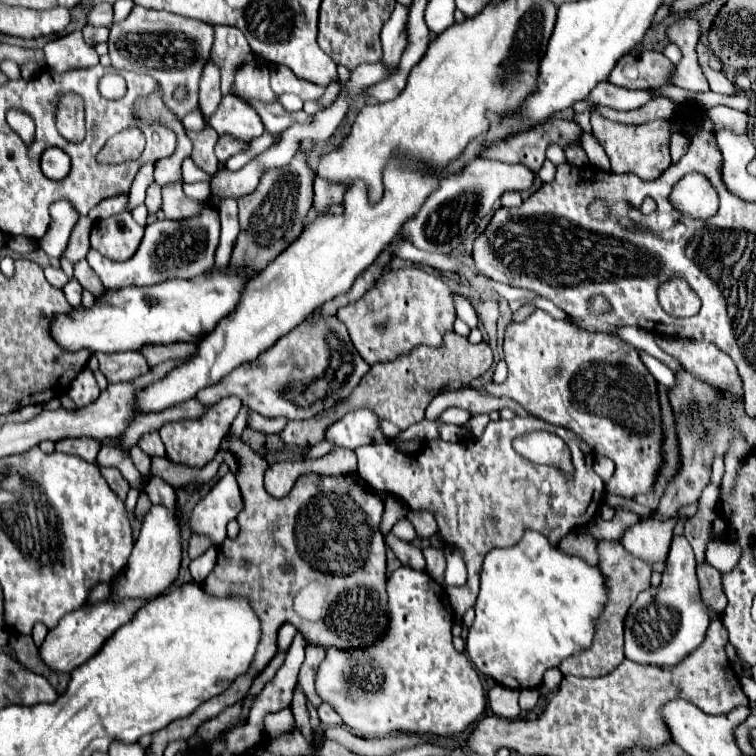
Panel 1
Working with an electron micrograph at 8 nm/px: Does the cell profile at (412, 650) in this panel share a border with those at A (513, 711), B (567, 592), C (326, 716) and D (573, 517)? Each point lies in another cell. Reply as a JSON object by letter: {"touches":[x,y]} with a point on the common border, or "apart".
{"A":{"touches":[486,697]},"B":{"touches":[472,663]},"C":{"touches":[336,710]},"D":{"touches":[450,603]}}

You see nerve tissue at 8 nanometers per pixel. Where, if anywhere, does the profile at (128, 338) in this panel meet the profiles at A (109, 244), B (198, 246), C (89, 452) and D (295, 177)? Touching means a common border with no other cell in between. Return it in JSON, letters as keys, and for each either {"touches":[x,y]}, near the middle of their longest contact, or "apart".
{"A":"apart","B":{"touches":[161,282]},"C":"apart","D":{"touches":[236,265]}}

